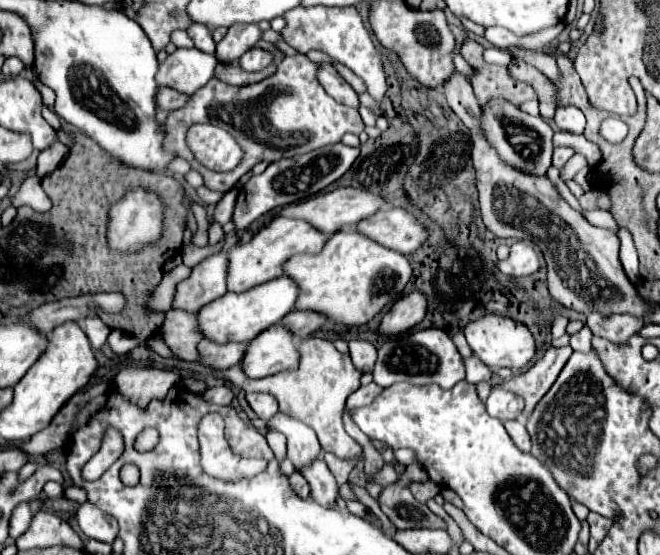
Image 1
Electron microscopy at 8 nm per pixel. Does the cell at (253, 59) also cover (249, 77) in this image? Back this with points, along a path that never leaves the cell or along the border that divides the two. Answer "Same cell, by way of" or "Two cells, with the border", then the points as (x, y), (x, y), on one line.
Two cells, with the border (239, 65), (248, 72), (257, 72), (265, 70), (269, 65), (272, 64)

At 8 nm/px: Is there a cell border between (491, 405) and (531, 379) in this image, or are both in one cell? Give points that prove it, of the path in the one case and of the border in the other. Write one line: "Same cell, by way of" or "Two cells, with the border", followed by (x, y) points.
Two cells, with the border (498, 388), (509, 390), (511, 393), (517, 394), (519, 397), (523, 398), (523, 401), (525, 402), (523, 418)

